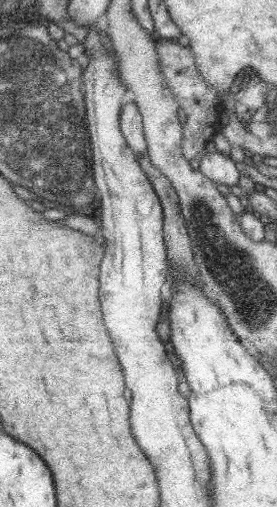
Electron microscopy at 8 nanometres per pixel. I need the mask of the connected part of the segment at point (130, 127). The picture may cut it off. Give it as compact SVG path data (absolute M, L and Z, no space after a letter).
M126 102L121 107L119 128L126 141L126 145L128 145L128 149L132 151L134 157L138 157L140 153L147 153L141 115L134 102Z

